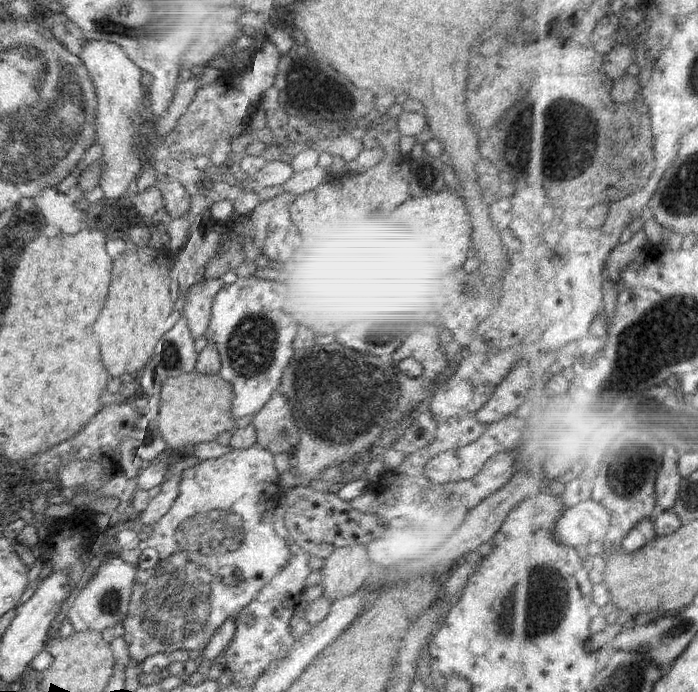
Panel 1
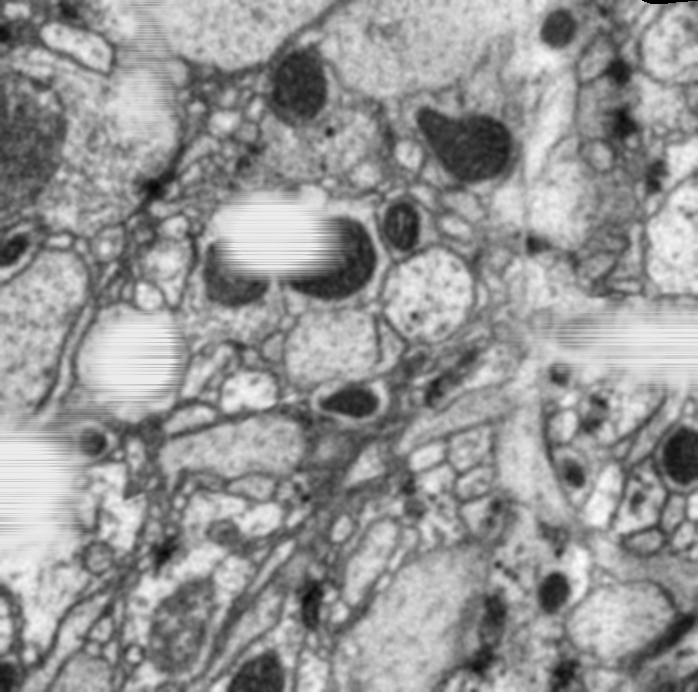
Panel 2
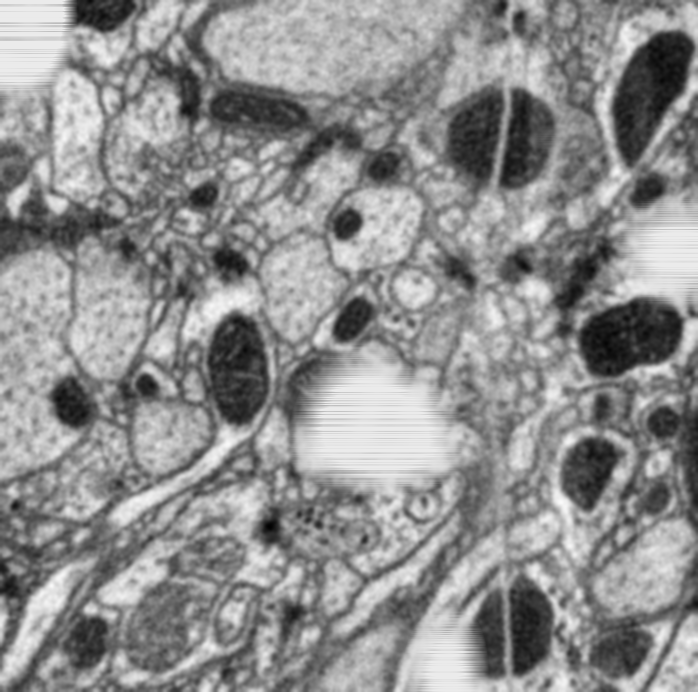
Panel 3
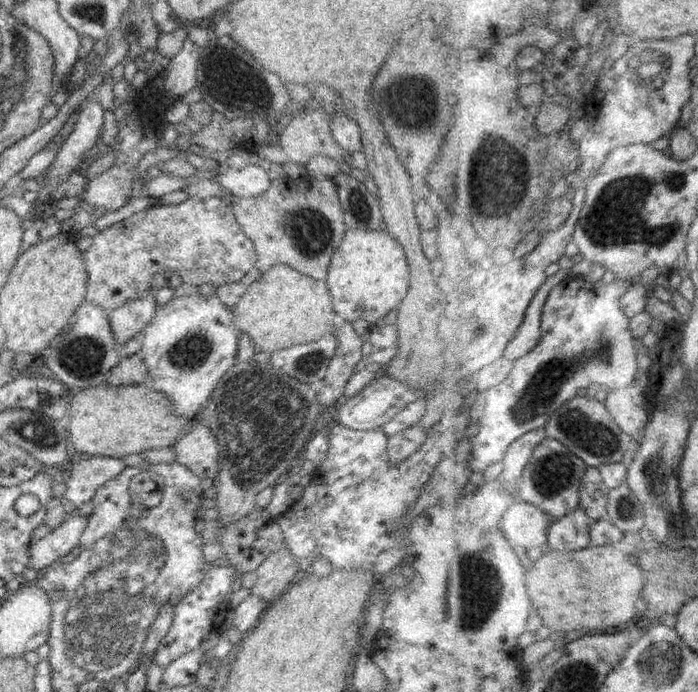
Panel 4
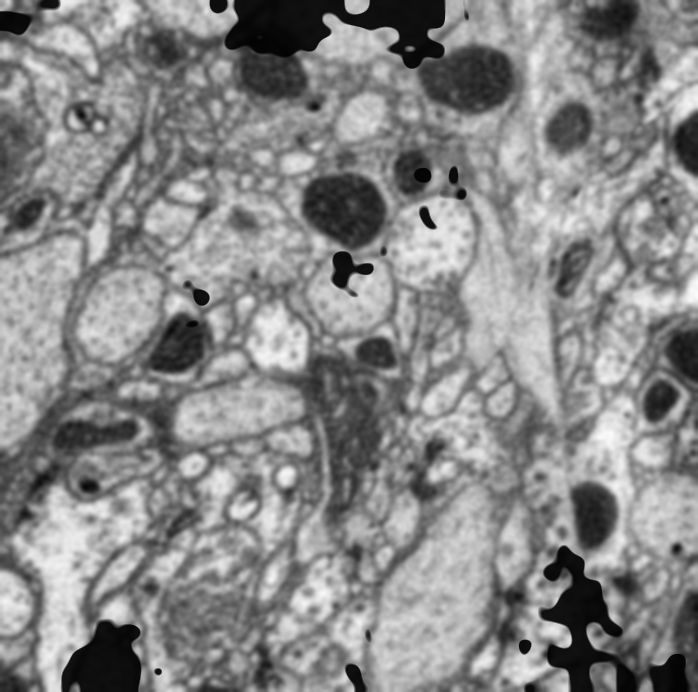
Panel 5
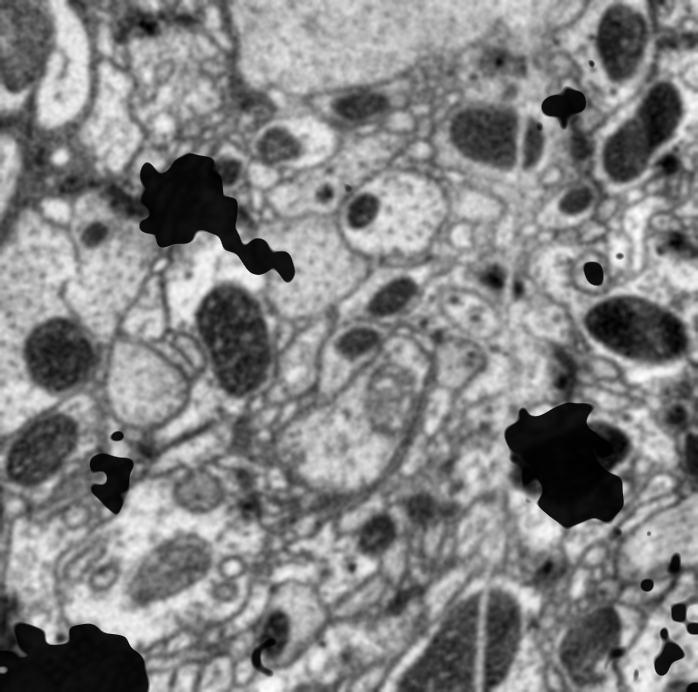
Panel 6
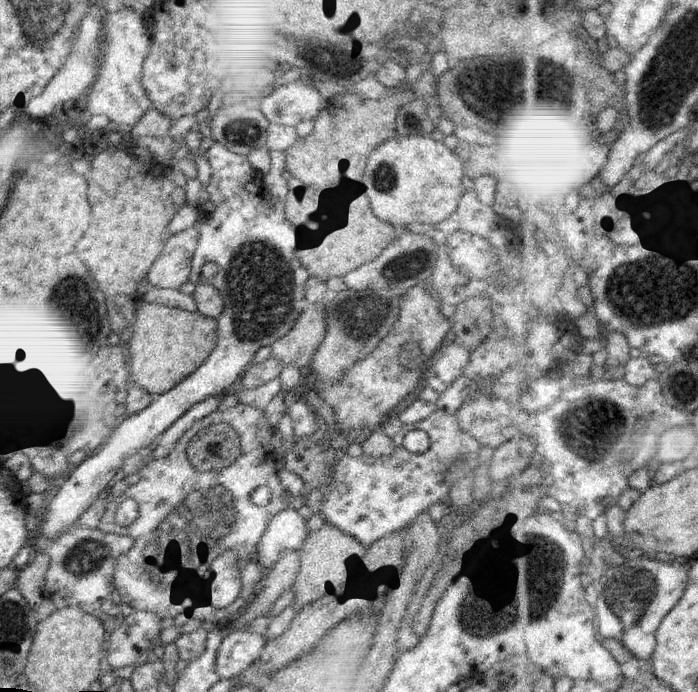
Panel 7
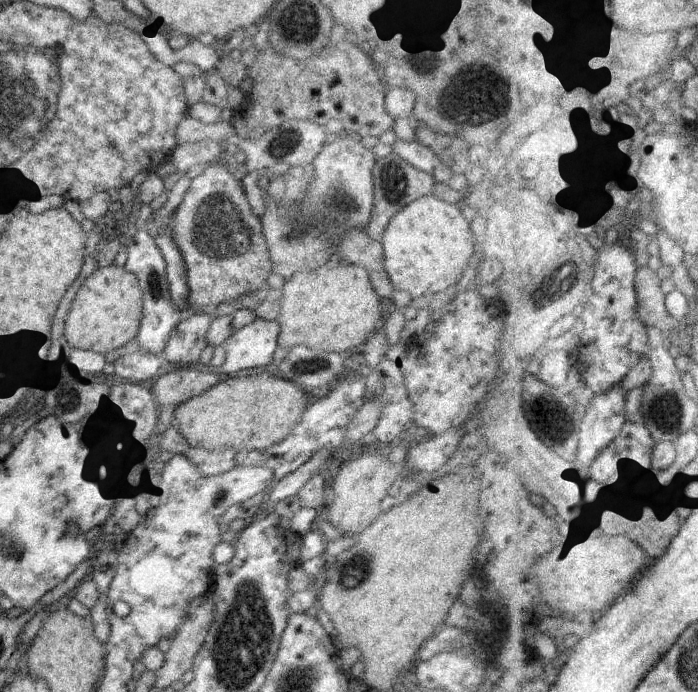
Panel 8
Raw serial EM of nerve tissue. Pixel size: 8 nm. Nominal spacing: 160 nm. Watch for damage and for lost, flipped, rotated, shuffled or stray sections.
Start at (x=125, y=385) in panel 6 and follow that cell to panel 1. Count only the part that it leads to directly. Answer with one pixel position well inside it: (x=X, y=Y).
(x=190, y=410)

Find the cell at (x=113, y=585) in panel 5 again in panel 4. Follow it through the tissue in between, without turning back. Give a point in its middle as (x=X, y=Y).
(x=43, y=554)

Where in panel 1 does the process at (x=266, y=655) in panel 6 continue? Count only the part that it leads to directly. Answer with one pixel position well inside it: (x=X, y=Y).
(x=346, y=572)

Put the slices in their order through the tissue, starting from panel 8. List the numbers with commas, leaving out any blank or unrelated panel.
8, 2, 5, 4, 1, 3, 7, 6

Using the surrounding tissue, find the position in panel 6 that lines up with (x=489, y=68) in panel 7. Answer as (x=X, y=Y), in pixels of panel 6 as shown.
(x=490, y=117)

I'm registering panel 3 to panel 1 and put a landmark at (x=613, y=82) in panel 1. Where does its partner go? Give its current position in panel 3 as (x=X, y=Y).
(x=571, y=85)

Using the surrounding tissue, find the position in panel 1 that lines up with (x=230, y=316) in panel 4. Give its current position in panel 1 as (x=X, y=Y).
(x=279, y=304)

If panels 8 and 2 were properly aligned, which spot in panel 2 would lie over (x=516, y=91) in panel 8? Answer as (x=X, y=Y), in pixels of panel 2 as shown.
(x=528, y=143)

